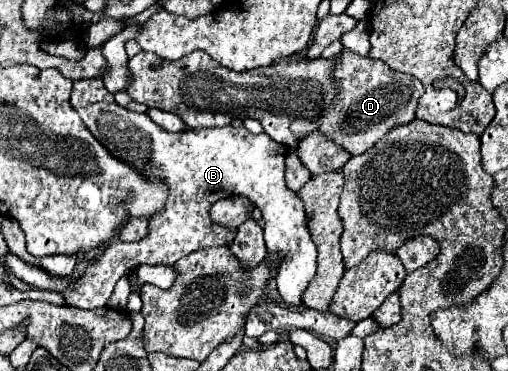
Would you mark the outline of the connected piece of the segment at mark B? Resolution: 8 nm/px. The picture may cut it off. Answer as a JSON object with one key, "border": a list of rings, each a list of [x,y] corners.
{"border":[[[109,66],[97,78],[73,82],[73,110],[81,116],[95,138],[115,156],[131,162],[141,172],[149,170],[149,174],[153,174],[153,168],[157,168],[157,176],[169,184],[171,196],[163,210],[149,218],[147,238],[133,244],[113,242],[105,246],[103,253],[95,258],[95,264],[83,272],[79,282],[71,290],[63,292],[67,306],[87,310],[107,306],[117,280],[129,270],[143,264],[173,266],[181,256],[187,256],[199,248],[233,242],[237,230],[227,230],[209,218],[211,204],[227,196],[247,196],[261,208],[267,250],[287,254],[285,262],[277,268],[277,288],[281,300],[287,306],[301,306],[301,294],[317,272],[317,246],[307,230],[301,198],[285,186],[285,156],[289,148],[273,142],[267,134],[251,134],[245,128],[237,130],[233,126],[183,130],[177,134],[161,130],[161,126],[157,126],[147,114],[131,112],[115,102],[113,94],[103,86],[103,78],[108,71]]]}

